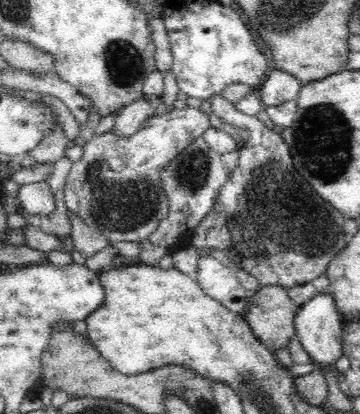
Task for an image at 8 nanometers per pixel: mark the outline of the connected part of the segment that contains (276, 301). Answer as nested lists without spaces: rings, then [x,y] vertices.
[[[261,285],[259,291],[250,294],[244,318],[255,337],[274,354],[296,335],[294,319],[298,309],[289,297],[288,288]]]

